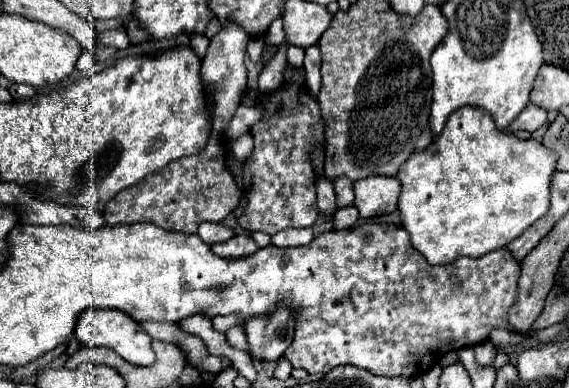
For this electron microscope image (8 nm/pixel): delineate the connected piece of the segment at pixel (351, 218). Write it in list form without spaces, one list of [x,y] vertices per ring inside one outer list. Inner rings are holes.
[[[347,206],[347,208],[339,208],[337,214],[333,216],[335,220],[335,228],[343,230],[343,228],[351,228],[359,218],[357,218],[357,208],[355,206]]]

